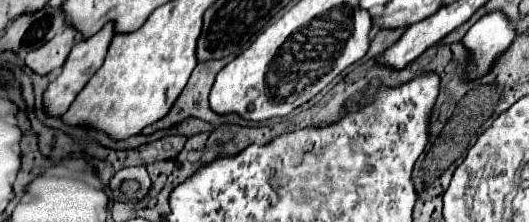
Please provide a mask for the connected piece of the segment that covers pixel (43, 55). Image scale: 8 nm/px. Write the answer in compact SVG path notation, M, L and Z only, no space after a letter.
M64 28L56 38L52 38L48 44L32 50L26 54L24 64L34 72L34 74L52 74L58 72L62 68L62 64L66 62L66 56L70 52L70 48L74 46L74 42L78 40L76 30L72 28Z

